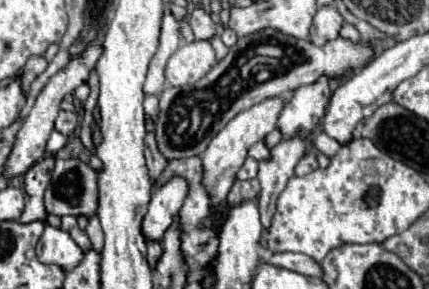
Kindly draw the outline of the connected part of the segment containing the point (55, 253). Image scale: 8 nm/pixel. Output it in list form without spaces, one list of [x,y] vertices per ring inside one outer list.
[[[52,225],[44,227],[44,233],[36,245],[36,255],[46,265],[58,265],[66,273],[72,271],[82,259],[82,249],[70,239],[70,235],[62,229],[56,229]]]

